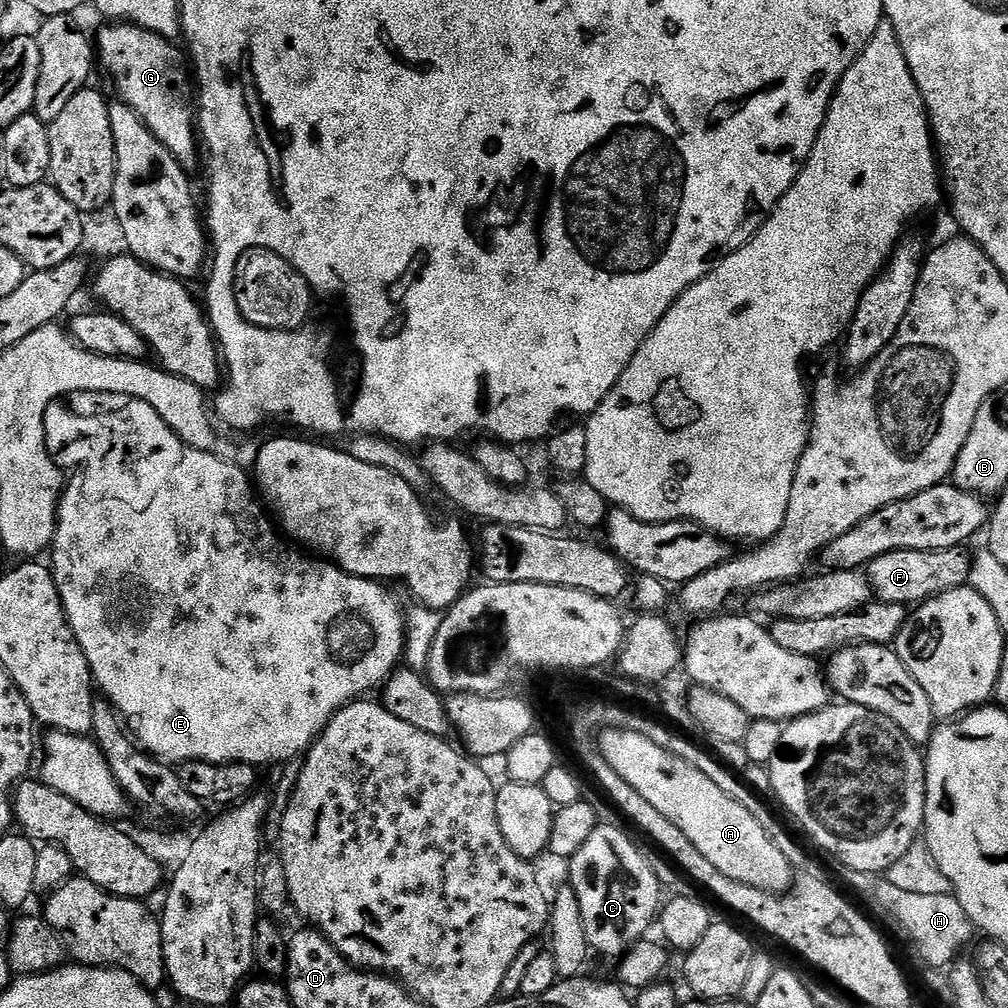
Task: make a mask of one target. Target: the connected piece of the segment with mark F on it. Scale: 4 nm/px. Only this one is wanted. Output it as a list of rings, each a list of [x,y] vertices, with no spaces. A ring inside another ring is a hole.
[[[963,547],[937,552],[922,550],[898,550],[882,554],[867,565],[866,575],[872,582],[875,599],[881,604],[919,606],[951,588],[963,588],[972,574],[973,557],[964,553]]]

